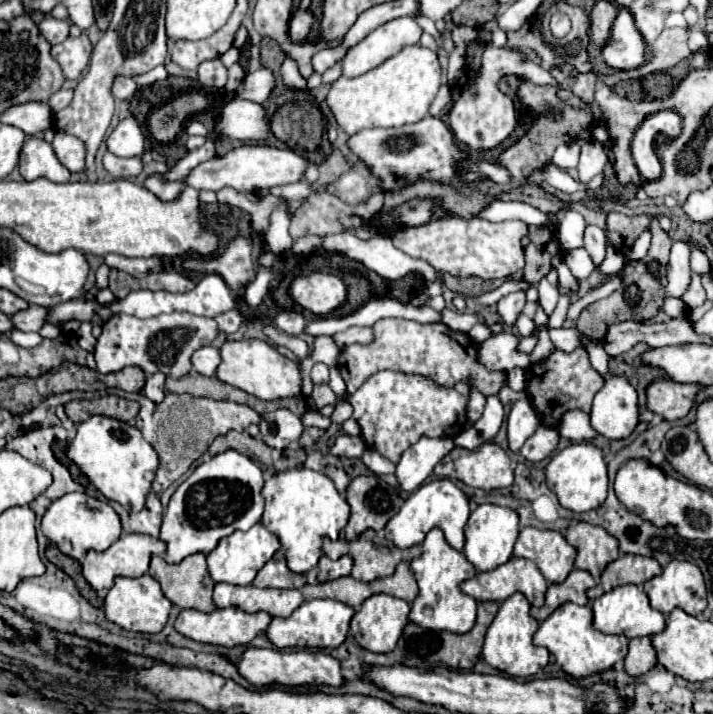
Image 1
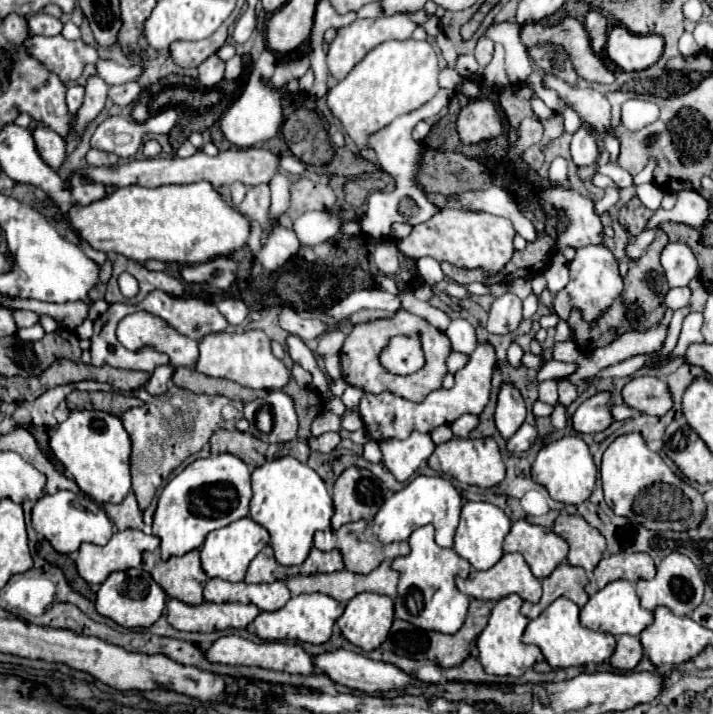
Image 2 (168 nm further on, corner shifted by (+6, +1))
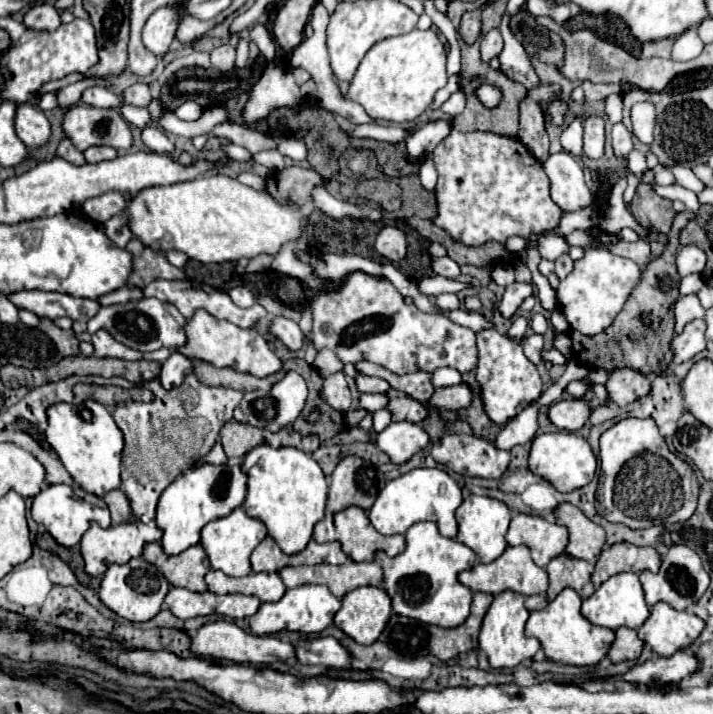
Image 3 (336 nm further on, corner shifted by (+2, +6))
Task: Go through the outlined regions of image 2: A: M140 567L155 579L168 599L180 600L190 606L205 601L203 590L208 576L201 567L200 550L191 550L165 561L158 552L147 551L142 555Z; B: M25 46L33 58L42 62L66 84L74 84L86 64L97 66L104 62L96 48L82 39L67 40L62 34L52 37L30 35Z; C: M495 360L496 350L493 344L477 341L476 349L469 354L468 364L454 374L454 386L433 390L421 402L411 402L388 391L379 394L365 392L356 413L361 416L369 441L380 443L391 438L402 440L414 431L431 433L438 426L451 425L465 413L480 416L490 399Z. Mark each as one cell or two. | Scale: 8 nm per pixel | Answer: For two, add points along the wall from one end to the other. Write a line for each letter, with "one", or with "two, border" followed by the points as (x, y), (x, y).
A: one
B: one
C: one

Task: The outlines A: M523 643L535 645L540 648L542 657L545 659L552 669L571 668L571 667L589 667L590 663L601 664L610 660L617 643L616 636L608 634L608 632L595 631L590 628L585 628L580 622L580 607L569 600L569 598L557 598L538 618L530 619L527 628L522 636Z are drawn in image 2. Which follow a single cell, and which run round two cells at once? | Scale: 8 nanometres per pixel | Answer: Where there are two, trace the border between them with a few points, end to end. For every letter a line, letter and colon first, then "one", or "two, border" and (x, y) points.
A: one

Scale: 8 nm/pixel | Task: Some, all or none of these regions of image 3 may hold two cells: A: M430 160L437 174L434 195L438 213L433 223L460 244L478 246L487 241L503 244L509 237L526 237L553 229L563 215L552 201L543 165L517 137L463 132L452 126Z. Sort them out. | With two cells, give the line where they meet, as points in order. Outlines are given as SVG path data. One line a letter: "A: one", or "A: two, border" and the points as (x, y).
A: one

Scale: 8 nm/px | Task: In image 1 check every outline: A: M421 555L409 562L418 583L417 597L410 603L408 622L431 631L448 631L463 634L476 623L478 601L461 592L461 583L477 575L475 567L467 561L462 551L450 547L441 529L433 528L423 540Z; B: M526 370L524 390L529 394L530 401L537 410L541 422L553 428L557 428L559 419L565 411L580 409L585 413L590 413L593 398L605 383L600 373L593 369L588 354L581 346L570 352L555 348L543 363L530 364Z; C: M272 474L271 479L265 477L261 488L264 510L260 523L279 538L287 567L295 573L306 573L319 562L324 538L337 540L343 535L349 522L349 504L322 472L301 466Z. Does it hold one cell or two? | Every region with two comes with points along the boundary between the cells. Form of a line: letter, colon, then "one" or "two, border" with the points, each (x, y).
A: one
B: one
C: one

